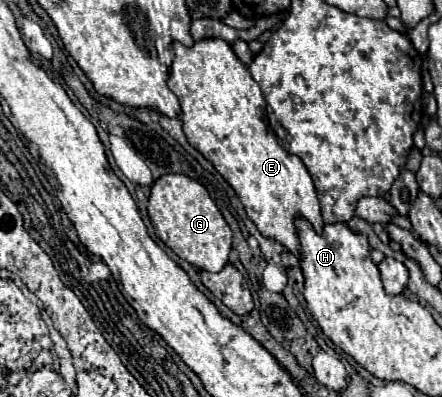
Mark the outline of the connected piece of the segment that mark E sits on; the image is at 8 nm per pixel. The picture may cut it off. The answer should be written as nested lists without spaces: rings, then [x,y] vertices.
[[[202,38],[196,40],[192,46],[184,46],[180,42],[172,42],[174,62],[170,66],[168,74],[168,88],[176,94],[180,102],[180,114],[182,130],[198,152],[206,160],[214,164],[214,168],[222,174],[222,178],[234,188],[240,202],[246,208],[248,218],[256,224],[256,228],[268,236],[286,246],[292,254],[298,256],[298,234],[294,226],[294,218],[302,216],[308,218],[308,222],[314,226],[316,232],[322,232],[322,214],[320,214],[320,202],[316,198],[316,190],[312,184],[312,178],[302,164],[302,160],[290,152],[286,152],[276,134],[268,126],[266,118],[266,102],[260,92],[260,86],[250,76],[248,68],[236,58],[232,46],[224,42],[222,38]]]

